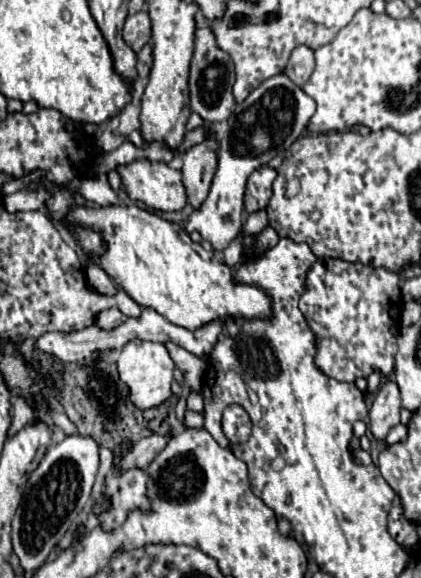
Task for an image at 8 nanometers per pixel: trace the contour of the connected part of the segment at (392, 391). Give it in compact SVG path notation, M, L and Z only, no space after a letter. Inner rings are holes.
M386 380L374 394L374 404L370 410L370 430L376 438L384 440L388 430L400 424L400 390L394 380Z

